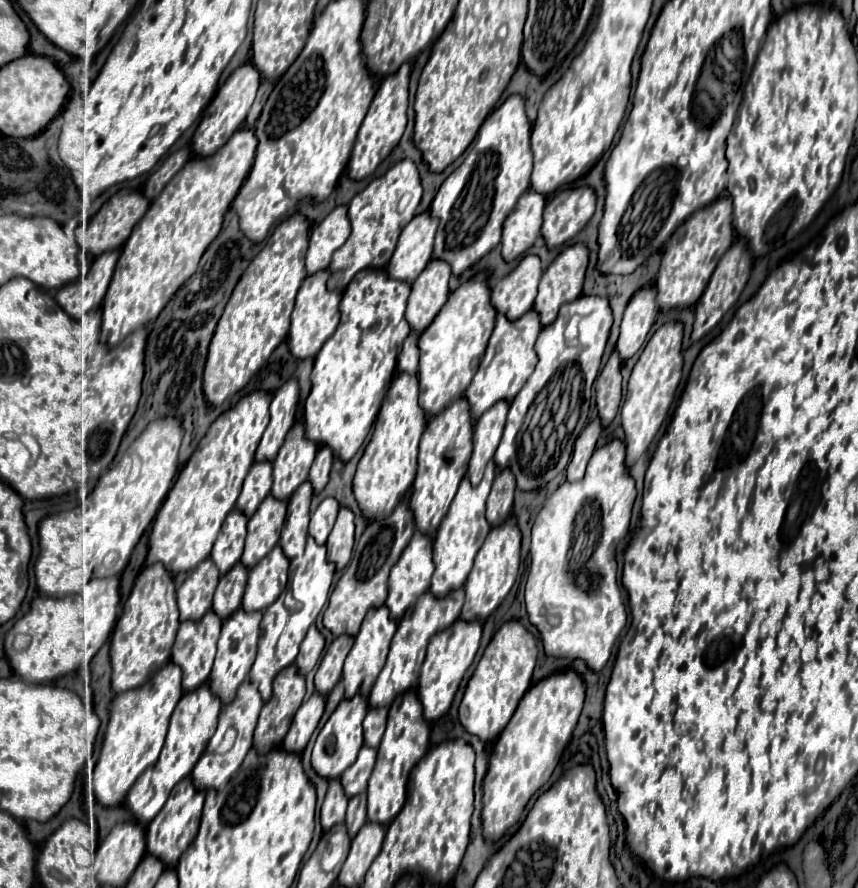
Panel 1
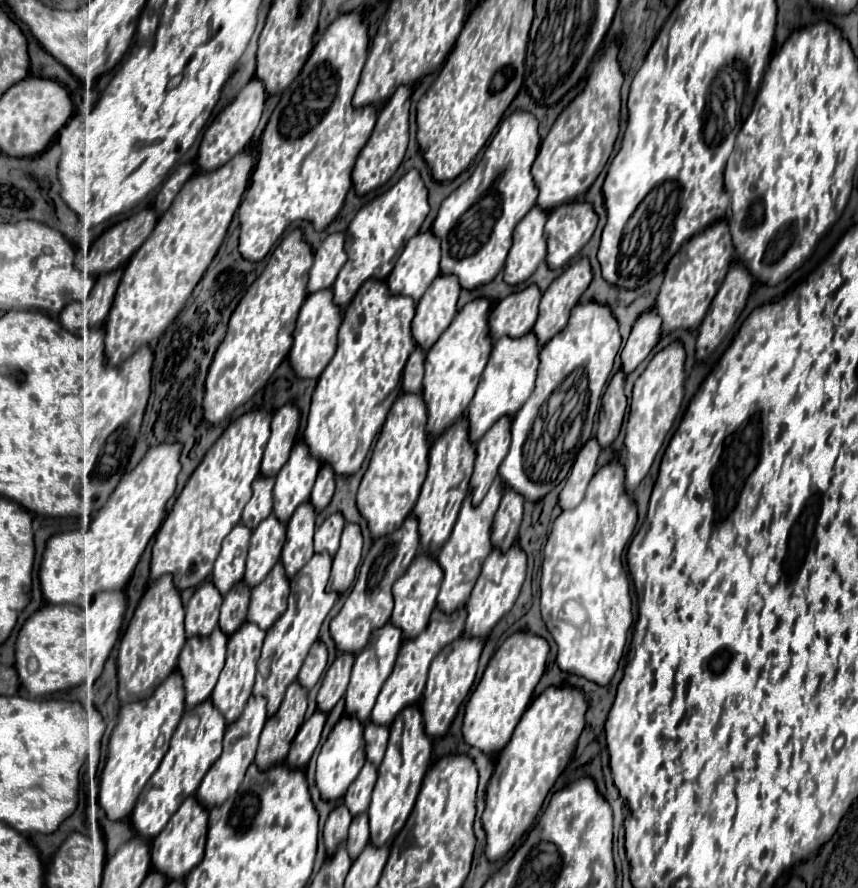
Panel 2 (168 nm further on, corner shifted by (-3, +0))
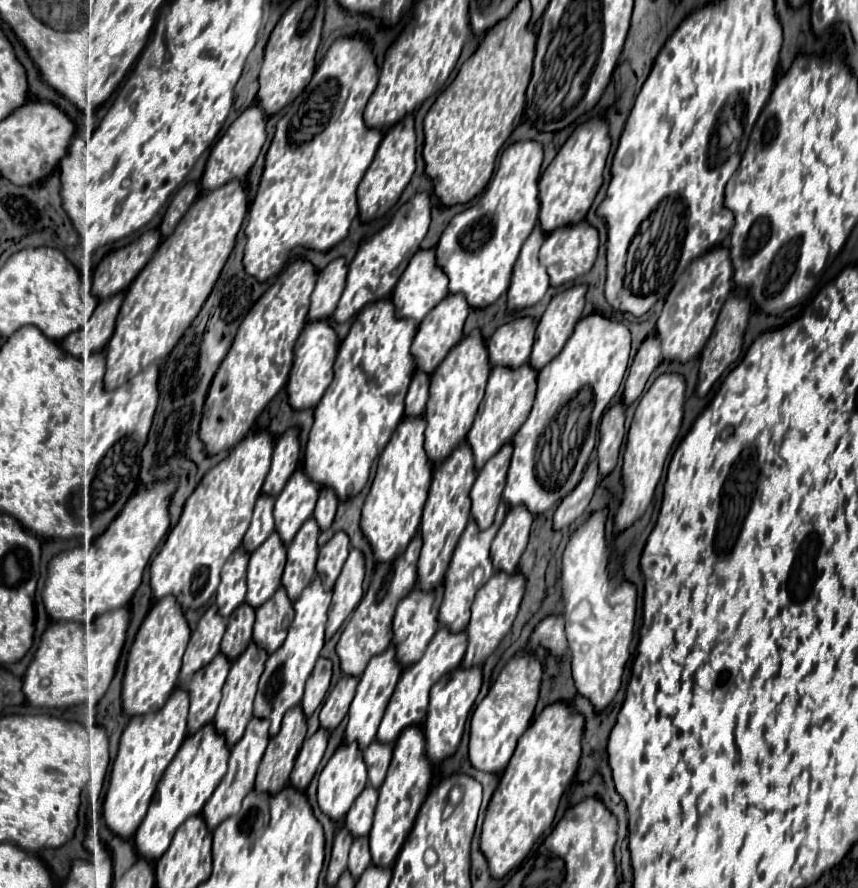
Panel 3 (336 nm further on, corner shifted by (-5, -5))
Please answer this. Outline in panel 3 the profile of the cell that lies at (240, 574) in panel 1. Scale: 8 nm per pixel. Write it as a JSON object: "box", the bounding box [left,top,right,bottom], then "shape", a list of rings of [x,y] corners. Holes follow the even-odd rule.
{"box":[221,603,255,661],"shape":[[[243,603],[233,611],[233,615],[227,619],[227,631],[221,641],[221,653],[233,661],[245,647],[251,643],[251,631],[255,621],[255,609],[249,603]]]}

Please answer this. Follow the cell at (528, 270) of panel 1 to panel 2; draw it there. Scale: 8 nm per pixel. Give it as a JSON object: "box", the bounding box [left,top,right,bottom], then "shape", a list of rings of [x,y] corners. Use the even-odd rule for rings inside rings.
{"box":[489,286,541,340],"shape":[[[527,286],[525,290],[515,292],[497,302],[489,316],[491,338],[493,340],[499,340],[503,336],[521,338],[527,332],[531,332],[537,320],[539,300],[541,300],[539,288]]]}

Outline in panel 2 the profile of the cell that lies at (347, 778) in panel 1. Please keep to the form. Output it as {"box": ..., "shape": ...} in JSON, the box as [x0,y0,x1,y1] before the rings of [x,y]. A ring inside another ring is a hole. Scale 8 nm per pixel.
{"box":[343,762,377,816],"shape":[[[365,762],[357,780],[349,786],[347,794],[343,796],[343,804],[349,808],[353,816],[367,812],[371,804],[371,792],[373,792],[375,782],[377,782],[377,768],[371,762]]]}

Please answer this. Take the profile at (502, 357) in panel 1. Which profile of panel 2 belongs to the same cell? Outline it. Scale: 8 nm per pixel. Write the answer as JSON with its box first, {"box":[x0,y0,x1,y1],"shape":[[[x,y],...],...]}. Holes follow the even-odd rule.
{"box":[467,334,539,442],"shape":[[[525,334],[523,338],[499,338],[493,344],[491,358],[485,366],[477,392],[471,400],[467,420],[469,420],[469,440],[477,442],[483,434],[503,416],[513,418],[521,406],[527,402],[535,388],[535,376],[539,366],[539,344],[535,334]]]}

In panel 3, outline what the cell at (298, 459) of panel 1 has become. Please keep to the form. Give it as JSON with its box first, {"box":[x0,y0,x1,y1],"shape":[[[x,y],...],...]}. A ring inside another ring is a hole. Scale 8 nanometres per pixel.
{"box":[275,469,319,545],"shape":[[[297,469],[283,491],[275,499],[275,529],[281,535],[283,543],[289,545],[305,519],[313,515],[319,485],[311,481],[303,469]]]}

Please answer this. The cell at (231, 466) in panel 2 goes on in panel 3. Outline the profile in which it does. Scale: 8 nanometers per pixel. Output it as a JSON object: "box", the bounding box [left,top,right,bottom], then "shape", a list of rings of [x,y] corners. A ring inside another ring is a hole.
{"box":[149,431,273,609],"shape":[[[255,431],[239,441],[229,455],[211,467],[199,481],[193,495],[185,501],[177,525],[169,531],[161,551],[149,567],[155,599],[175,595],[183,609],[205,605],[219,585],[219,573],[225,559],[241,545],[251,523],[251,513],[261,485],[269,471],[273,437],[269,431]]]}

